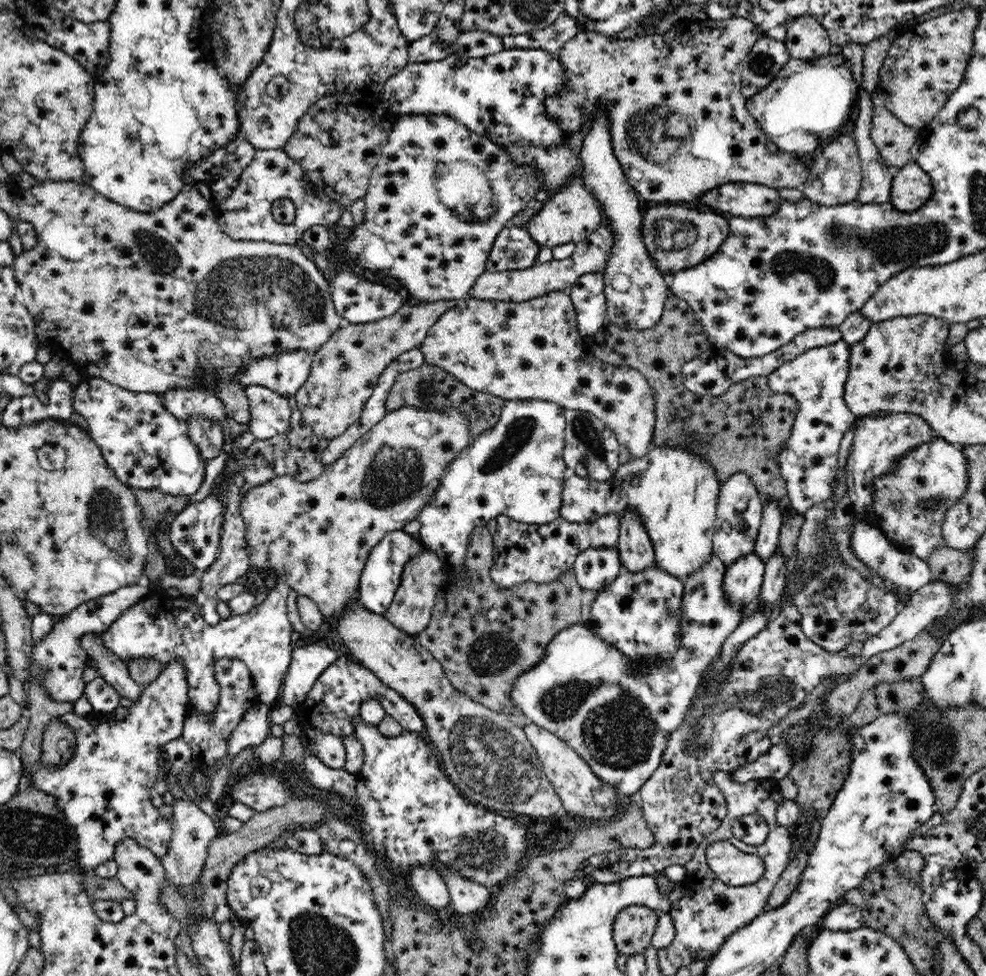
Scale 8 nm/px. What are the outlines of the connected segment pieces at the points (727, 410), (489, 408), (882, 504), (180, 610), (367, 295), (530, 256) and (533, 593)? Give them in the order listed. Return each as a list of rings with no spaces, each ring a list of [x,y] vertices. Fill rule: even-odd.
[[[668,290],[668,298],[666,298],[660,320],[652,328],[644,330],[626,329],[607,321],[600,326],[600,330],[594,336],[586,336],[583,340],[598,361],[601,360],[612,366],[629,366],[644,375],[655,400],[656,422],[653,444],[683,448],[709,462],[721,485],[732,474],[743,472],[755,484],[763,501],[768,500],[768,498],[778,498],[786,501],[786,481],[780,472],[778,461],[775,460],[778,460],[778,454],[786,448],[786,440],[790,436],[793,422],[798,414],[799,404],[791,394],[773,392],[769,387],[767,376],[752,376],[752,378],[732,384],[722,396],[713,397],[711,394],[699,395],[690,392],[684,386],[681,368],[685,362],[692,360],[706,350],[710,346],[710,342],[706,331],[702,329],[702,323],[698,321],[694,310],[690,308],[686,300],[674,296],[671,290]],[[680,408],[688,410],[690,412],[689,417],[678,419],[676,412]]]
[[[425,362],[418,368],[401,372],[398,375],[386,399],[386,412],[392,412],[403,406],[428,410],[438,409],[438,411],[458,409],[470,419],[470,434],[472,437],[476,437],[480,433],[490,430],[500,420],[500,413],[505,401],[492,394],[472,390],[444,369],[433,367]]]
[[[941,437],[924,442],[908,454],[900,456],[894,464],[894,470],[886,476],[876,478],[873,483],[872,504],[876,515],[882,520],[878,528],[884,533],[884,537],[896,544],[898,550],[914,554],[928,562],[933,554],[932,550],[946,547],[946,539],[942,535],[944,514],[968,490],[968,468],[968,459],[960,447]],[[922,500],[933,500],[936,502],[936,509],[922,509]]]
[[[278,580],[262,604],[259,604],[248,614],[234,615],[216,625],[210,625],[204,621],[198,605],[196,605],[195,596],[180,595],[178,598],[172,598],[172,596],[165,595],[164,592],[155,592],[135,606],[124,610],[120,618],[112,622],[112,626],[106,632],[99,634],[100,641],[104,648],[121,658],[125,663],[128,660],[136,660],[136,658],[153,658],[162,667],[174,662],[174,660],[183,662],[181,665],[185,668],[185,677],[188,683],[188,707],[191,706],[193,710],[199,710],[204,714],[212,714],[220,701],[221,687],[216,683],[216,677],[214,677],[216,662],[220,658],[231,658],[232,660],[235,658],[243,661],[248,667],[260,703],[273,707],[276,700],[280,699],[284,674],[288,670],[290,656],[292,656],[290,650],[296,644],[295,633],[286,614],[287,597],[290,591],[290,586],[287,586],[284,580]]]
[[[338,263],[333,270],[333,303],[337,313],[351,324],[369,323],[392,316],[402,305],[400,294],[382,283],[371,282],[352,273],[344,263]]]
[[[516,225],[506,226],[495,238],[485,270],[502,272],[530,268],[537,263],[536,256],[540,247],[525,228]]]
[[[479,527],[470,534],[467,560],[458,569],[448,568],[448,580],[437,595],[432,617],[428,627],[420,632],[417,641],[429,650],[442,665],[450,683],[462,693],[466,693],[475,702],[504,715],[521,729],[528,723],[526,715],[514,706],[511,691],[514,680],[522,672],[532,670],[544,658],[546,646],[556,634],[576,624],[585,624],[591,616],[591,604],[602,591],[588,591],[578,585],[574,568],[567,571],[559,580],[549,584],[524,582],[504,589],[491,580],[491,563],[496,550],[493,538],[486,527]]]

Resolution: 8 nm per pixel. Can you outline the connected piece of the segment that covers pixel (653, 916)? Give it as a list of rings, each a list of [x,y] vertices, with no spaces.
[[[628,905],[613,924],[617,952],[627,957],[643,953],[651,944],[659,920],[659,912],[644,905]]]

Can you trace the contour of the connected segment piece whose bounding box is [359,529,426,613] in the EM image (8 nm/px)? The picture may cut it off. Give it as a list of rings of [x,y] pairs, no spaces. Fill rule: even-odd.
[[[403,529],[386,534],[380,542],[370,550],[361,580],[359,581],[359,598],[361,605],[374,613],[385,613],[393,602],[396,590],[402,584],[402,575],[410,558],[426,547],[419,534],[408,534]]]

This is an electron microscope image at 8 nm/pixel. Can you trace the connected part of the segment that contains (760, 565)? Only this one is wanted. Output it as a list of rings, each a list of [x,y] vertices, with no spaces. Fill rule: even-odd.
[[[753,554],[736,560],[724,574],[724,593],[732,606],[745,607],[760,595],[764,582],[764,560]]]

